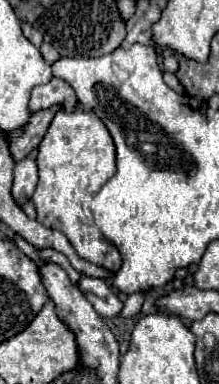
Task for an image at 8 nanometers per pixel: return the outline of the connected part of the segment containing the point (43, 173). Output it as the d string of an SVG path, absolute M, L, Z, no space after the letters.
M58 111L42 143L38 145L36 163L40 181L32 195L32 203L36 207L38 221L44 227L52 227L64 233L82 259L100 265L110 273L116 273L122 265L122 257L96 227L90 213L90 199L116 173L116 147L106 125L92 111Z

